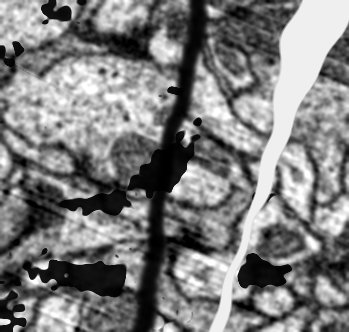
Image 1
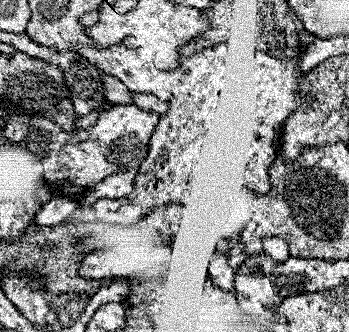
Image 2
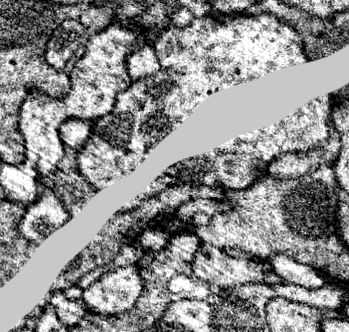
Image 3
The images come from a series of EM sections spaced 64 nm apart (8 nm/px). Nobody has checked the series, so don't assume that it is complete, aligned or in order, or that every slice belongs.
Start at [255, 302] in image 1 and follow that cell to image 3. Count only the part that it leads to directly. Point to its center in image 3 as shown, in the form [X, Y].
[71, 313]

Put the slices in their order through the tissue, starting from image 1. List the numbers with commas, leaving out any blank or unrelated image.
1, 3, 2

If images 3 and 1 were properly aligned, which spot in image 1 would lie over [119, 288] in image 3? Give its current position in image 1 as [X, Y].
[203, 275]

